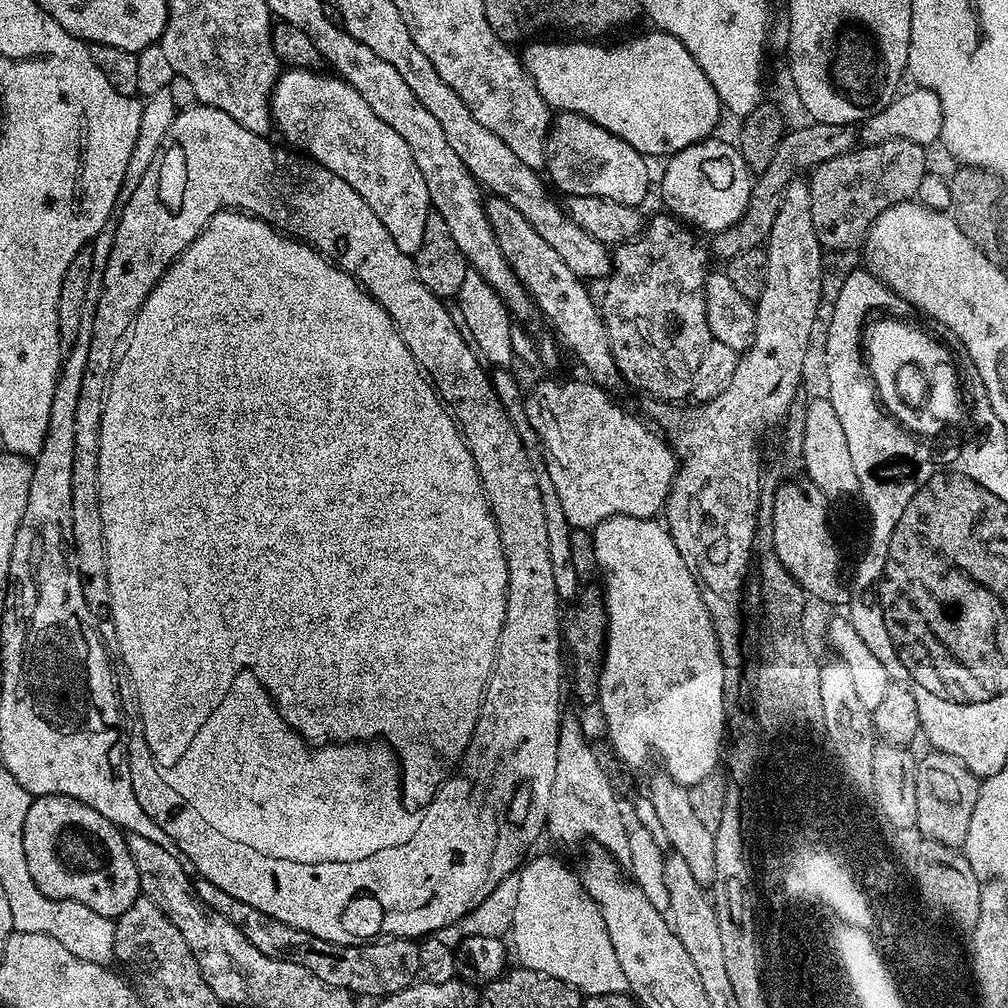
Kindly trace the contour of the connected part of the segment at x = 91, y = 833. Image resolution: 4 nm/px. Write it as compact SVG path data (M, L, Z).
M35 797L26 810L22 846L26 850L26 866L30 866L30 878L34 878L34 886L38 886L38 890L42 890L42 894L50 898L82 902L82 906L98 910L98 914L115 918L130 910L132 903L142 894L138 866L134 866L134 858L130 858L125 833L106 818L102 818L98 810L74 798Z

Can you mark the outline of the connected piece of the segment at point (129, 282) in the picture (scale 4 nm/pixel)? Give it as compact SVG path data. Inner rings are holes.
M196 102L196 103L193 103L193 105L194 105L194 106L193 106L193 108L188 108L188 109L186 109L186 110L185 110L185 112L184 112L184 109L183 109L183 110L180 110L180 111L177 111L177 114L176 114L176 117L175 117L175 118L174 118L174 122L173 122L173 123L172 123L172 125L171 125L171 126L170 126L170 130L169 130L169 131L168 131L168 136L167 136L167 137L166 137L166 138L162 138L162 142L161 142L161 143L160 143L160 149L159 149L159 150L158 150L158 154L154 154L154 162L150 162L150 170L146 170L146 174L142 174L142 182L138 182L138 186L134 186L134 194L130 194L130 195L129 195L129 196L127 196L127 198L126 198L126 199L125 199L125 200L124 200L124 201L123 201L123 204L122 204L122 207L121 207L121 208L120 208L120 209L119 209L119 212L118 212L118 219L117 219L117 220L116 220L116 221L115 221L115 224L114 224L114 227L115 227L115 230L116 230L116 233L115 233L115 234L114 234L114 242L113 242L113 243L112 243L112 245L111 245L111 246L110 246L110 254L109 254L109 255L108 255L108 261L107 261L107 262L106 262L106 270L105 270L105 271L104 271L104 273L102 273L102 275L101 275L101 277L100 277L100 297L99 297L99 298L98 298L98 306L97 306L97 307L96 307L96 313L95 313L95 314L94 314L94 334L90 334L90 354L86 354L86 374L82 374L82 390L81 390L81 392L79 392L79 394L78 394L78 406L77 406L77 408L76 408L76 409L74 409L74 446L75 446L75 447L76 447L76 449L75 449L75 450L74 450L74 468L73 468L73 469L72 469L72 471L71 471L71 473L70 473L70 494L71 494L71 495L72 495L72 546L73 546L73 549L74 549L74 563L75 563L75 565L76 565L76 570L77 570L77 572L79 572L79 573L80 573L80 581L81 581L81 582L82 582L82 594L83 594L83 595L84 595L84 597L85 597L85 598L86 598L86 602L87 602L87 603L88 603L88 606L89 606L89 608L91 608L91 609L93 609L93 610L99 610L99 608L100 608L100 607L102 607L102 606L103 606L103 604L104 604L104 603L106 603L106 602L107 602L107 600L108 600L108 608L109 608L109 610L110 610L110 611L112 611L112 628L113 628L113 630L114 630L114 631L116 631L116 644L117 644L117 646L118 646L118 647L120 647L120 660L121 660L121 662L122 662L122 663L124 663L124 668L125 668L125 670L126 670L126 671L128 671L128 672L132 672L132 692L133 692L133 694L134 694L134 695L136 695L136 696L140 696L140 724L141 724L141 726L142 726L142 727L144 727L144 736L143 736L143 734L142 734L142 733L140 733L140 732L136 732L136 733L134 733L134 734L133 734L133 736L132 736L132 737L130 737L130 738L129 738L129 737L127 737L127 740L126 740L126 751L127 751L127 753L128 753L128 769L129 769L129 770L130 770L130 786L134 786L134 794L135 794L135 796L137 796L137 798L138 798L138 803L140 803L140 805L142 805L142 810L146 810L146 814L150 814L150 818L154 818L154 822L158 822L158 826L162 826L162 830L166 830L166 834L167 834L167 835L168 835L168 836L169 836L169 837L170 837L170 838L171 838L171 839L172 839L172 841L173 841L173 842L174 842L174 846L175 846L175 847L176 847L176 852L177 852L177 853L179 853L179 855L180 855L180 856L181 856L181 857L183 857L183 859L184 859L184 860L185 860L185 861L187 861L187 863L188 863L188 864L189 864L189 865L191 865L191 867L192 867L192 868L193 868L193 869L195 869L195 868L194 868L194 867L196 867L196 868L197 868L197 870L198 870L198 871L200 871L200 873L199 873L199 875L200 875L200 876L201 876L201 877L203 877L203 879L206 879L206 880L209 880L209 881L210 881L210 882L214 882L214 886L218 886L218 890L226 890L226 894L230 894L230 898L238 898L238 902L242 902L242 903L243 903L243 904L245 904L245 905L246 905L246 906L254 906L254 910L262 910L262 914L266 914L266 915L267 915L267 916L269 916L269 917L270 917L270 918L278 918L278 922L286 922L286 926L294 926L294 927L295 927L295 928L297 928L297 929L298 929L298 930L306 930L306 931L307 931L307 932L309 932L309 933L310 933L310 934L314 934L314 935L315 935L315 936L317 936L317 937L318 937L318 938L322 938L322 939L323 939L323 940L325 940L325 942L327 942L327 943L328 943L328 944L355 944L355 945L359 945L359 944L360 944L360 943L361 943L361 942L368 942L368 941L371 941L371 940L372 940L372 939L373 939L373 937L376 937L376 938L417 938L417 937L416 937L416 936L420 936L420 937L419 937L419 938L428 938L428 937L431 937L431 936L432 936L432 935L433 935L433 934L435 934L435 933L436 933L436 932L438 932L438 931L440 931L440 930L442 930L442 928L443 928L443 927L446 927L446 926L450 926L450 924L451 924L451 923L454 923L454 922L455 922L455 920L458 920L458 919L461 919L461 918L462 918L462 917L463 917L463 916L464 916L464 915L466 915L466 914L467 914L467 913L468 913L468 912L470 912L470 911L474 911L474 909L475 909L475 908L476 908L476 907L477 907L477 906L478 906L478 905L479 905L479 904L480 904L480 903L482 903L482 902L484 902L484 901L485 901L485 900L487 900L487 899L488 899L488 898L490 898L490 894L492 894L492 893L493 893L493 892L494 892L494 890L495 890L495 888L496 888L496 887L497 887L497 886L498 886L498 884L499 884L499 883L500 883L500 882L502 882L502 880L503 880L503 879L506 879L506 877L507 877L507 876L508 876L508 875L510 875L510 874L512 874L512 873L515 873L515 872L516 872L516 871L517 871L517 869L519 869L519 868L520 868L520 867L521 867L521 865L523 865L523 864L524 864L524 863L525 863L525 860L526 860L526 857L527 857L527 856L528 856L528 855L529 855L529 853L531 853L531 852L532 852L532 851L533 851L533 849L532 849L532 850L531 850L531 848L532 848L532 843L534 843L534 842L535 842L535 840L536 840L536 839L538 839L538 838L539 838L539 836L540 836L540 832L541 832L541 836L542 836L542 833L543 833L543 832L544 832L544 831L545 831L545 828L546 828L546 825L547 825L547 823L548 823L548 811L549 811L549 810L550 810L550 786L554 786L554 766L558 766L558 734L559 734L559 733L560 733L560 718L561 718L561 715L562 715L562 709L560 709L560 683L562 683L562 682L563 682L563 680L564 680L564 660L563 660L563 658L562 658L562 657L560 657L560 644L561 644L561 648L562 648L562 623L561 623L561 624L560 624L560 607L562 607L562 601L561 601L561 599L560 599L560 595L558 595L558 594L557 594L557 593L556 593L556 591L555 591L555 590L554 590L554 574L553 574L553 573L552 573L552 570L551 570L551 567L550 567L550 550L549 550L549 548L548 548L548 544L547 544L547 539L546 539L546 514L545 514L545 513L544 513L544 511L543 511L543 510L542 510L542 493L541 493L541 492L539 492L539 490L538 490L538 481L537 481L537 480L535 480L535 478L534 478L534 470L533 470L533 469L532 469L532 467L531 467L531 466L530 466L530 458L526 458L526 450L525 450L525 449L524 449L524 447L523 447L523 446L522 446L522 438L518 438L518 430L514 430L514 426L513 426L513 425L512 425L512 423L511 423L511 422L510 422L510 418L509 418L509 417L508 417L508 415L507 415L507 414L506 414L506 410L505 410L505 409L504 409L504 407L503 407L503 406L502 406L502 402L501 402L501 401L500 401L500 399L499 399L499 398L498 398L498 394L497 394L497 393L496 393L496 391L495 391L495 390L494 390L494 386L493 386L493 385L492 385L492 377L491 377L491 375L489 375L489 373L488 373L488 372L487 372L487 371L486 371L486 368L485 368L485 365L484 365L484 364L483 364L483 363L482 363L482 360L481 360L481 357L480 357L480 356L479 356L479 355L478 355L478 352L477 352L477 349L476 349L476 348L475 348L475 347L473 347L473 345L472 345L472 344L471 344L471 343L470 343L470 340L469 340L469 337L468 337L468 336L467 336L467 335L465 335L465 333L464 333L464 332L463 332L463 331L462 331L462 328L461 328L461 325L460 325L460 324L459 324L459 323L458 323L458 320L457 320L457 317L456 317L456 316L455 316L455 315L454 315L454 312L453 312L453 309L452 309L452 308L451 308L451 307L450 307L450 309L448 309L448 308L447 308L447 306L446 306L446 305L444 305L444 304L447 304L447 303L445 303L445 301L444 301L444 300L443 300L443 299L441 299L441 297L438 297L438 296L435 296L435 295L434 295L434 294L433 294L433 292L432 292L432 291L430 291L430 289L428 289L428 287L426 287L426 286L425 286L425 284L424 284L424 283L422 283L422 282L421 282L421 280L420 280L420 279L419 279L419 278L417 278L417 276L416 276L416 262L415 262L415 259L413 259L413 257L411 257L411 256L407 256L407 255L406 255L406 254L402 254L402 250L398 250L398 245L396 245L396 244L395 244L395 243L394 243L394 238L390 238L390 233L389 233L389 232L388 232L388 231L386 231L386 226L382 226L382 221L380 221L380 220L379 220L379 219L378 219L378 214L374 214L374 210L370 210L370 206L366 206L366 202L362 202L362 198L361 198L361 197L360 197L360 195L359 195L359 194L358 194L358 190L354 190L354 186L350 186L350 185L349 185L349 184L348 184L348 183L346 183L346 182L345 182L345 180L343 180L343 178L338 178L338 174L334 174L334 170L326 170L326 166L322 166L322 165L321 165L321 164L318 164L318 163L316 163L316 161L315 161L315 160L313 160L313 159L311 159L311 158L305 158L305 157L304 157L304 156L303 156L303 155L300 155L300 156L301 156L301 157L300 157L300 156L295 156L295 154L294 154L294 153L292 153L292 152L287 152L287 150L286 150L286 149L284 149L284 148L275 148L275 146L274 146L274 145L272 145L272 144L271 144L271 142L270 142L270 141L271 141L271 139L269 139L269 137L268 137L268 136L259 136L259 135L258 135L258 134L254 134L254 133L253 133L253 132L251 132L251 131L250 131L250 130L246 130L246 126L242 126L242 125L241 125L241 124L239 124L239 123L238 123L238 122L234 122L234 118L230 118L230 114L226 114L226 113L225 113L225 112L223 112L223 111L222 111L222 110L218 110L218 109L217 109L217 108L212 108L212 107L211 107L211 106L210 106L210 105L208 105L208 104L202 104L202 103L199 103L199 102ZM223 208L241 208L241 210L242 210L242 211L244 211L244 212L249 212L249 214L250 214L250 215L252 215L252 216L247 216L247 214L246 214L246 213L244 213L244 212L220 212L220 211L222 211L222 210L223 210ZM267 223L268 223L268 224L273 224L273 226L274 226L274 227L276 227L276 228L281 228L281 230L282 230L282 231L284 231L284 232L297 232L297 234L298 234L298 235L300 235L300 236L301 236L301 238L302 238L302 239L304 239L304 240L305 240L305 242L306 242L306 243L308 243L308 244L313 244L313 246L314 246L314 247L316 247L316 248L321 248L321 250L322 250L322 251L324 251L324 252L325 252L325 254L326 254L326 255L328 255L328 256L333 256L333 258L334 258L334 259L336 259L336 260L337 260L337 262L338 262L338 263L340 263L340 268L341 268L341 269L340 269L340 268L339 268L339 266L338 266L338 265L336 265L336 264L331 264L331 262L330 262L330 261L328 261L328 260L327 260L327 258L326 258L326 257L324 257L324 256L323 256L323 254L322 254L322 253L320 253L320 252L315 252L315 250L314 250L314 249L312 249L312 248L311 248L311 246L310 246L310 245L308 245L308 244L299 244L299 242L298 242L298 241L296 241L296 240L291 240L291 238L290 238L290 237L288 237L288 236L279 236L279 234L278 234L278 233L276 233L276 232L275 232L275 230L274 230L274 229L272 229L272 228L271 228L271 226L270 226L270 225L268 225L268 224L267 224ZM127 332L128 332L128 345L126 345L126 346L125 346L125 348L124 348L124 353L122 353L122 354L121 354L121 356L120 356L120 361L118 361L118 362L117 362L117 364L116 364L116 369L114 369L114 370L113 370L113 372L112 372L112 363L114 363L114 362L115 362L115 360L116 360L116 343L118 343L118 342L119 342L119 340L120 340L120 339L122 339L122 338L123 338L123 336L124 336L124 335L126 335L126 334L127 334ZM415 359L416 359L416 360L417 360L417 362L418 362L418 363L420 363L420 364L421 364L421 366L422 366L422 367L424 367L424 372L425 372L425 374L426 374L426 375L428 375L428 376L429 376L429 378L430 378L430 379L432 379L432 384L433 384L433 386L434 386L434 387L436 387L436 392L437 392L437 393L436 393L436 392L435 392L435 390L434 390L434 389L432 389L432 384L431 384L431 382L430 382L430 381L428 381L428 380L427 380L427 378L426 378L426 377L424 377L424 376L423 376L423 374L422 374L422 373L420 373L420 368L419 368L419 366L418 366L418 365L416 365L416 360L415 360ZM439 395L440 395L440 396L441 396L441 398L442 398L442 399L444 399L444 404L445 404L445 406L446 406L446 407L448 407L448 408L449 408L449 410L450 410L450 411L452 411L452 416L453 416L453 418L454 418L454 419L456 419L456 424L457 424L457 426L458 426L458 427L460 427L460 432L461 432L461 433L460 433L460 432L459 432L459 430L458 430L458 429L456 429L456 424L455 424L455 422L454 422L454 421L452 421L452 416L451 416L451 414L450 414L450 413L448 413L448 412L447 412L447 410L446 410L446 409L444 409L444 404L443 404L443 402L442 402L442 401L440 401L440 396L439 396ZM473 729L475 729L475 735L474 735L474 736L473 736L473 738L471 738L471 740L469 740L469 739L468 739L468 732L472 732L472 730L473 730ZM460 748L468 748L468 749L469 749L469 753L468 753L468 759L467 759L467 764L464 764L464 770L463 770L463 772L461 772L461 774L460 774L460 778L459 778L459 779L458 779L458 780L454 780L454 781L452 781L452 784L448 784L448 787L447 787L447 788L445 788L445 793L440 793L440 796L439 796L439 797L437 797L437 800L436 800L436 804L433 804L433 807L432 807L432 811L431 811L431 812L428 812L428 816L427 816L427 819L426 819L426 820L424 820L424 824L423 824L423 827L422 827L422 828L420 828L420 832L418 832L418 833L416 833L416 835L415 835L415 836L413 836L413 835L412 835L412 828L416 828L416 808L420 808L420 804L424 804L424 800L428 800L428 796L432 796L432 788L436 788L436 780L440 780L440 776L444 776L444 771L446 771L446 770L447 770L447 768L448 768L448 764L452 764L452 763L453 763L453 762L454 762L454 761L456 761L456 756L460 756ZM152 760L153 760L153 762L154 762L154 763L156 763L156 764L157 764L157 766L158 766L158 767L160 767L160 772L159 772L159 770L158 770L158 769L156 769L156 768L152 768ZM388 836L391 836L391 838L393 838L393 840L394 840L394 841L395 841L395 842L396 842L396 841L397 841L397 839L398 839L398 838L399 838L399 837L400 837L400 836L407 836L407 837L408 837L408 839L409 839L409 840L408 840L408 841L406 841L406 842L404 842L404 843L397 843L397 844L396 844L396 845L395 845L395 846L390 846L390 845L389 845L389 844L388 844ZM376 848L381 848L381 851L380 851L380 854L379 854L379 855L377 855L377 856L374 856L374 857L373 857L373 858L371 858L371 859L370 859L370 860L364 860L364 862L363 862L363 863L358 863L358 864L352 864L352 865L336 865L336 866L335 866L335 867L333 867L333 866L332 866L332 864L329 864L329 865L321 865L321 866L319 866L319 868L307 868L307 870L306 870L306 871L302 871L302 869L299 869L299 868L297 868L297 866L295 866L295 865L293 865L293 864L288 864L288 863L284 863L284 862L283 862L283 861L275 861L275 860L267 860L267 859L265 859L265 856L264 856L264 855L259 855L259 854L258 854L258 852L272 852L272 856L288 856L288 860L360 860L360 856L368 856L368 852L376 852Z

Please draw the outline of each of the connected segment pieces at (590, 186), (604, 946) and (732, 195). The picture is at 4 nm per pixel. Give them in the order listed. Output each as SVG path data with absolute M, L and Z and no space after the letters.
M556 112L548 129L547 179L564 191L565 197L597 196L640 206L648 196L648 164L634 146L610 134L577 112Z
M535 856L518 872L521 881L510 933L510 948L515 959L517 956L523 967L545 972L569 988L577 988L584 996L627 993L626 974L622 974L622 966L618 966L618 954L614 954L602 914L585 892L584 885L573 873L572 876L568 873L562 861L552 856Z
M699 140L667 157L660 176L660 196L671 215L701 233L715 234L734 226L748 205L753 177L735 143Z

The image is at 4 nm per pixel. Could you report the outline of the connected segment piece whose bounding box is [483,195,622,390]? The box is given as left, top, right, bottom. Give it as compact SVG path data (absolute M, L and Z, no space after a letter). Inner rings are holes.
M489 195L483 206L494 230L494 238L498 238L498 246L502 246L502 254L506 254L506 260L517 278L528 289L538 312L552 323L553 330L560 335L559 343L564 343L576 355L577 362L584 367L583 375L605 390L621 387L622 377L612 357L604 318L597 301L595 304L588 293L589 285L576 276L566 262L562 262L560 255L538 235L538 230L534 230L530 222L526 222L526 218L522 218L522 214L518 214L518 210L514 210L514 206L510 206L510 202Z

